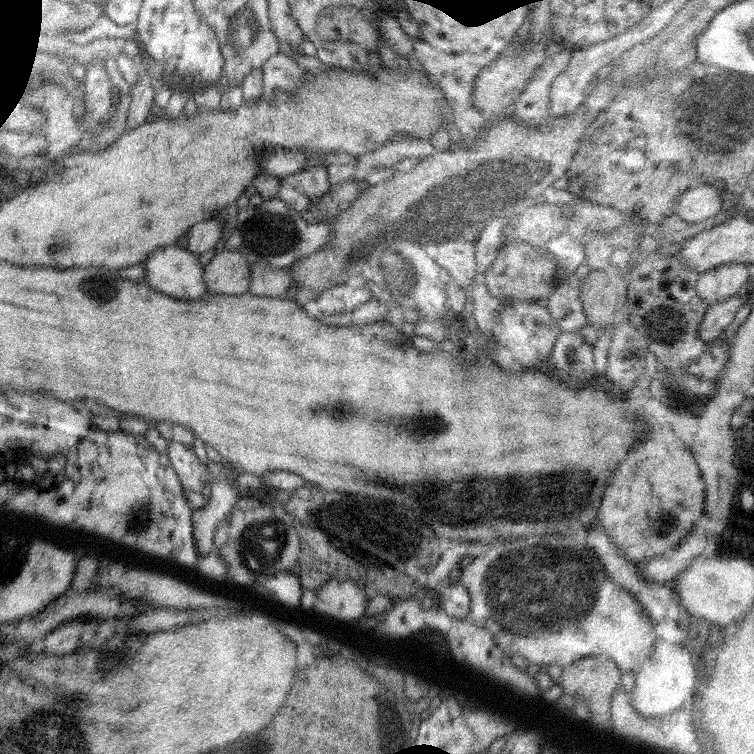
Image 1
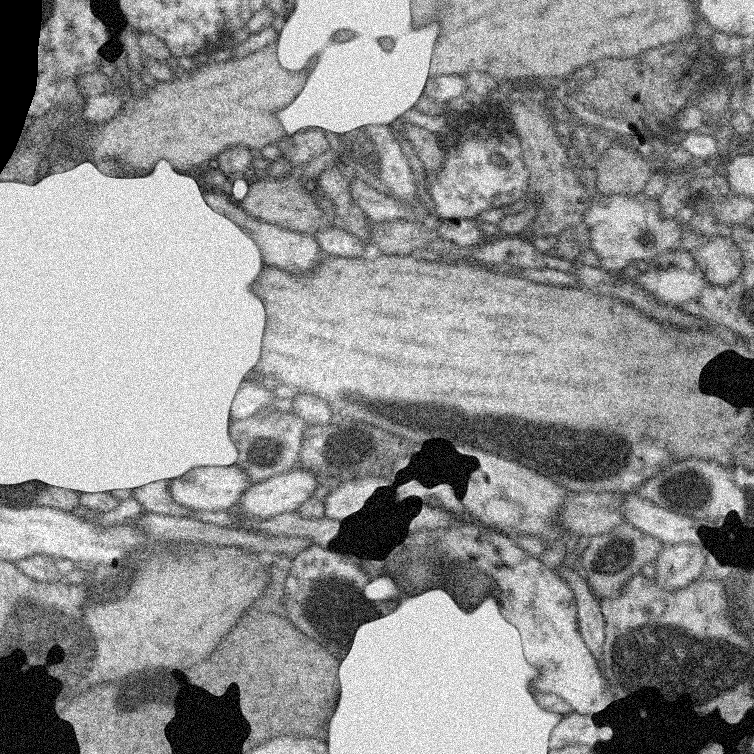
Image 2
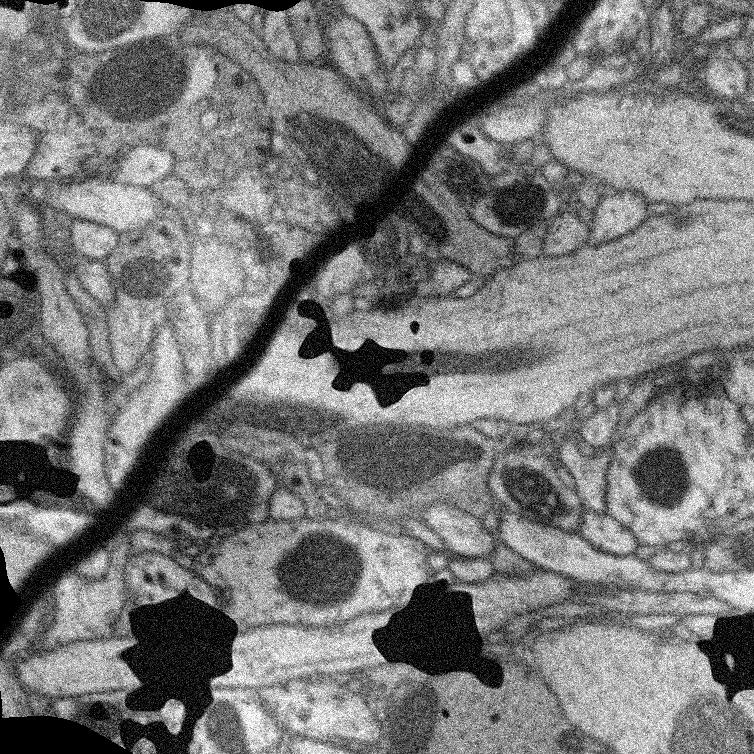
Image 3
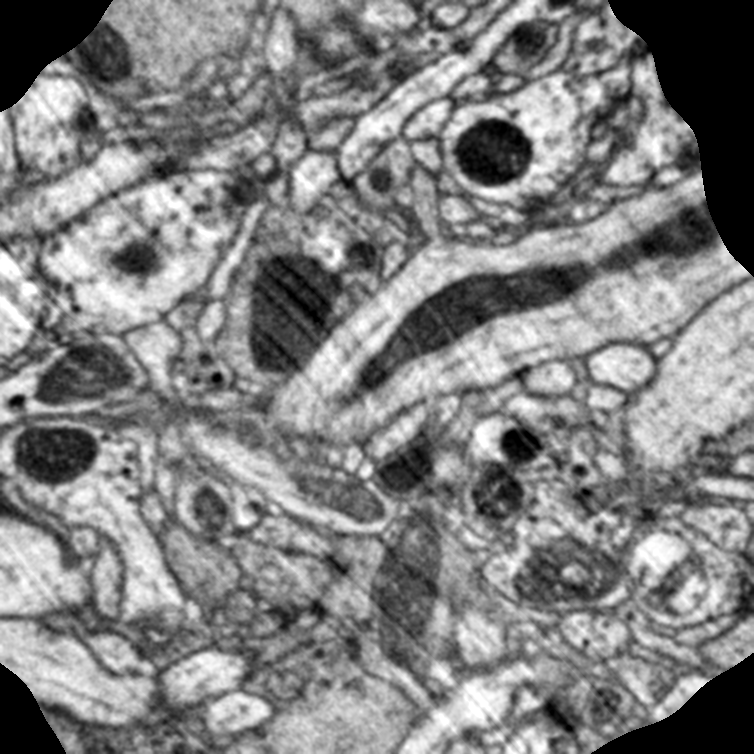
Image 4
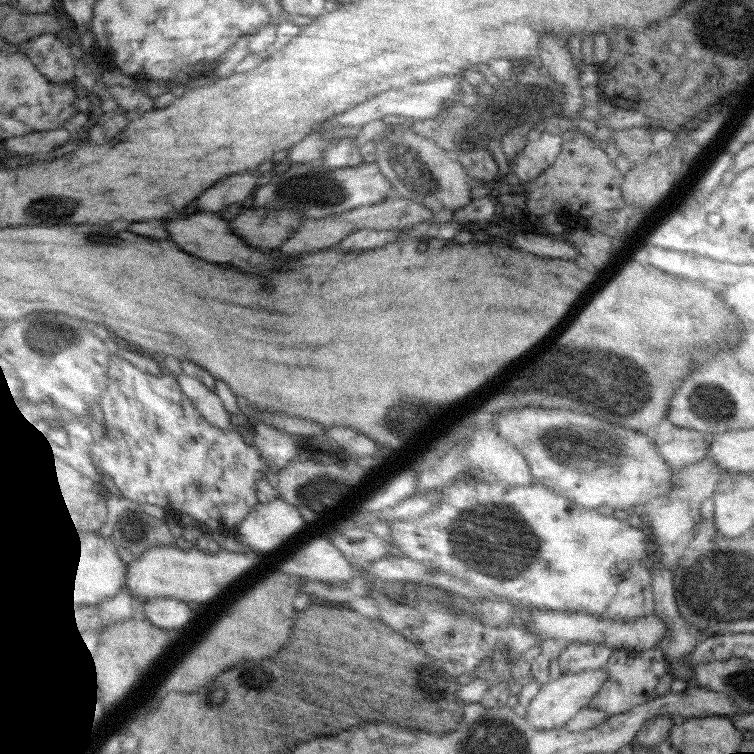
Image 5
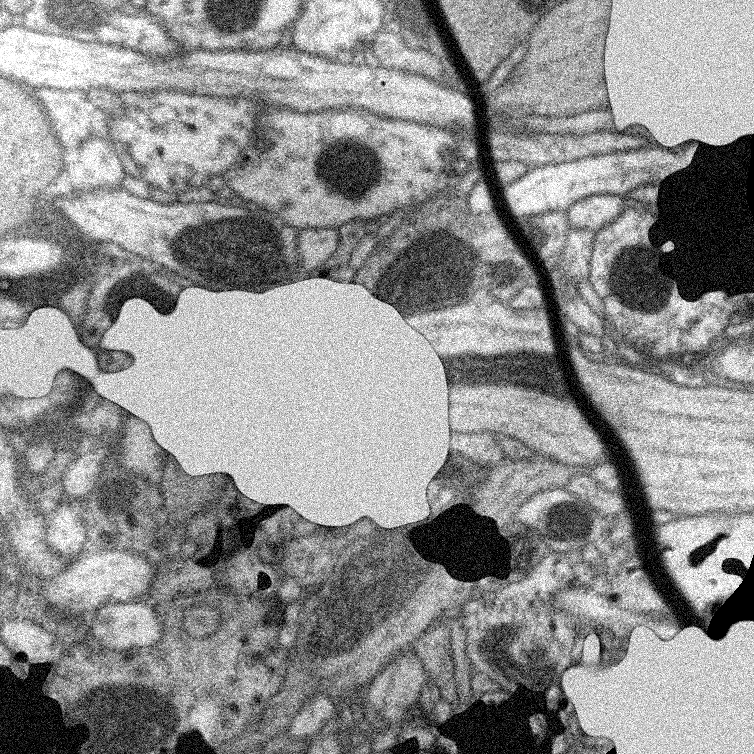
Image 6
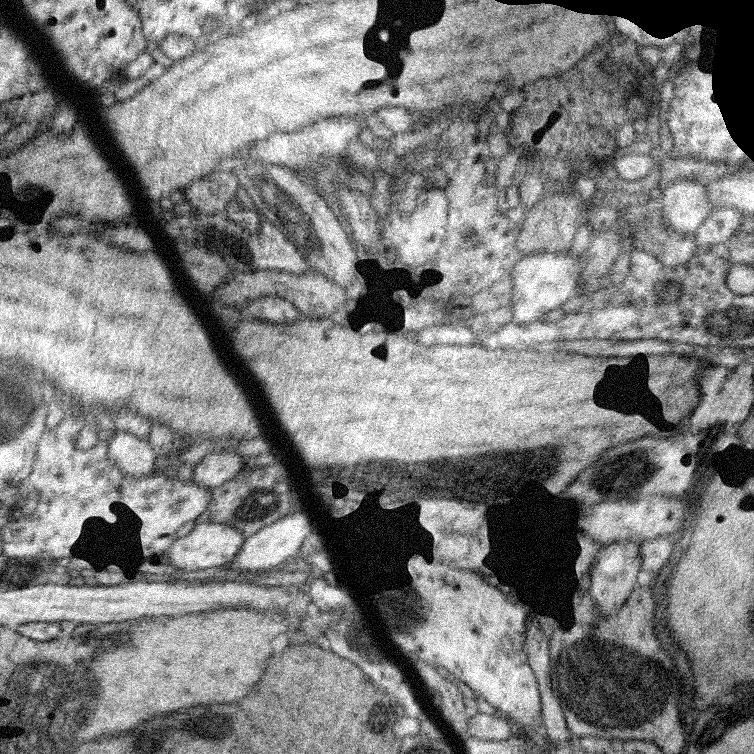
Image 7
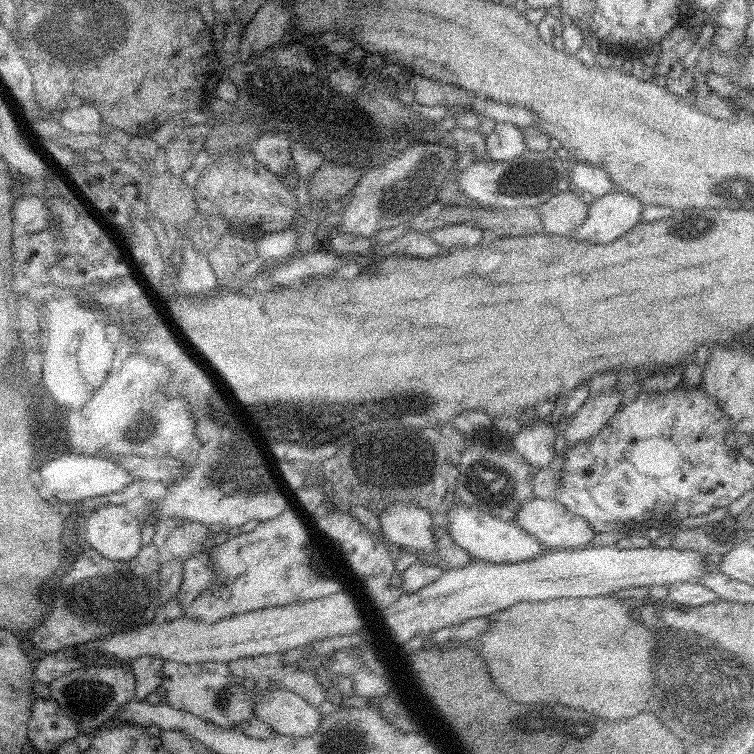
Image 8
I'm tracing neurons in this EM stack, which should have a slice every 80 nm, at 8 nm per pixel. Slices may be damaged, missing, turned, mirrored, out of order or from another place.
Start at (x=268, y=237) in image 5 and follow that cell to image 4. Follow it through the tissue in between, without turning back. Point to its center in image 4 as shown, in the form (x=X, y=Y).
(x=553, y=377)

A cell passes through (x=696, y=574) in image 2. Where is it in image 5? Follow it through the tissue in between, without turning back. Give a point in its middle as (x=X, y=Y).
(x=739, y=501)

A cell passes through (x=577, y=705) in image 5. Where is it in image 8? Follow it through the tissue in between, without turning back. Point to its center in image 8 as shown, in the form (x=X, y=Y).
(x=287, y=715)

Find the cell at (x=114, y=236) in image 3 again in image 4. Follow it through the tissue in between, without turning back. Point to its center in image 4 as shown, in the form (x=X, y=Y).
(x=116, y=654)

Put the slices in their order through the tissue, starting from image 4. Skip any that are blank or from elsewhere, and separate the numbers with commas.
4, 6, 3, 1, 8, 5, 7, 2

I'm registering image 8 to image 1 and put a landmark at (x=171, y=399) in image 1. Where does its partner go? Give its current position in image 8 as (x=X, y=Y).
(x=616, y=350)

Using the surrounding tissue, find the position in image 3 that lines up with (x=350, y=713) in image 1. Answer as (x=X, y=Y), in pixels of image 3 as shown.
(x=474, y=702)

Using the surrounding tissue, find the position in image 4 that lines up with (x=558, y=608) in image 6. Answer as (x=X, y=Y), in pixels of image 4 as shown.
(x=570, y=521)

